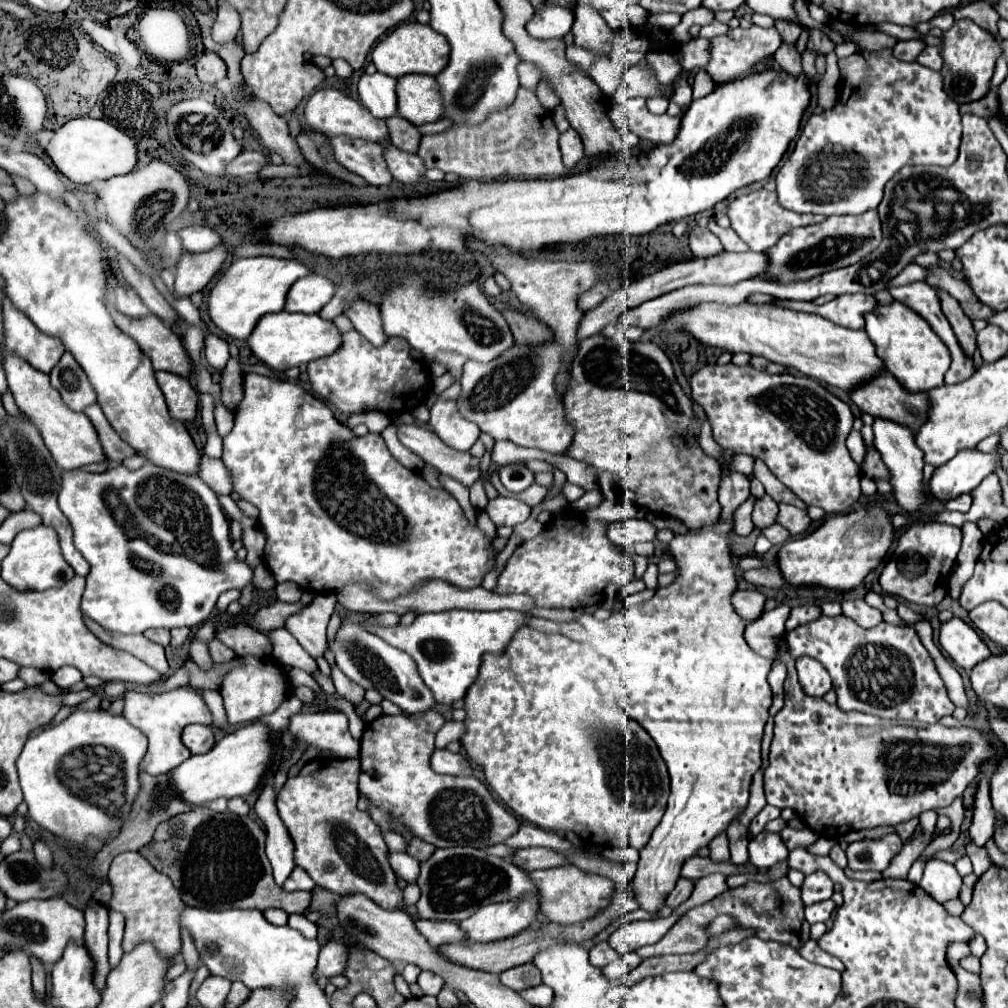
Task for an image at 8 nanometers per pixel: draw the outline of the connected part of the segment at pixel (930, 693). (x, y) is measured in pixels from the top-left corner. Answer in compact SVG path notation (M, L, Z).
M820 616L784 634L792 658L810 656L818 660L832 678L832 688L842 710L874 714L886 720L938 722L954 712L946 686L934 668L928 650L922 646L914 628L880 622L864 630L846 616Z

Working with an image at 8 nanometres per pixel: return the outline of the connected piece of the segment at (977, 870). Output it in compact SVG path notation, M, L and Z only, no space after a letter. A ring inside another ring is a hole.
M973 842L966 845L966 853L972 862L973 873L977 877L980 877L993 864L985 848L978 847Z

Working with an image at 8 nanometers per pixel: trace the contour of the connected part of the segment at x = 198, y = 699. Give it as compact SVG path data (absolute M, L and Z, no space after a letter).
M176 688L164 694L148 696L140 692L126 692L124 694L124 716L130 724L140 728L148 738L148 752L140 764L140 770L148 774L164 774L172 768L180 766L184 760L188 760L190 750L182 744L180 732L188 724L212 725L212 714L208 706L204 704L202 696L198 696L192 688Z

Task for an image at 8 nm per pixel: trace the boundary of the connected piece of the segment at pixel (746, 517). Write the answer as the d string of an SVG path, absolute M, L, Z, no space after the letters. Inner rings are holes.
M750 496L744 503L740 505L740 508L736 508L734 516L732 516L732 532L738 534L738 536L748 536L752 530L754 530L754 524L752 524L752 504L754 502L754 496Z

